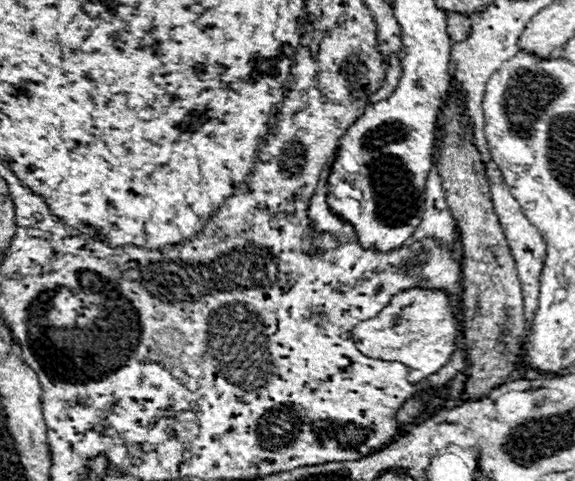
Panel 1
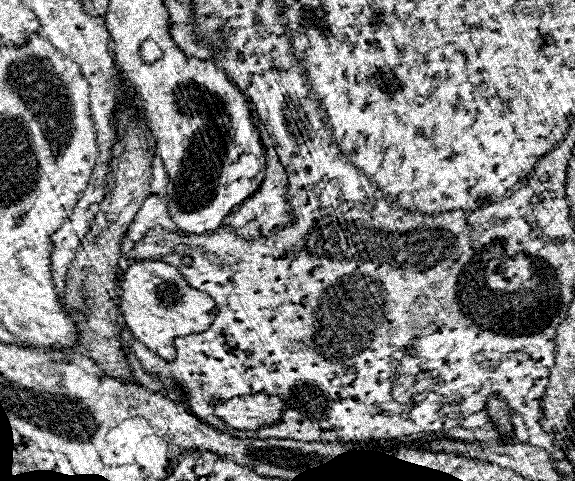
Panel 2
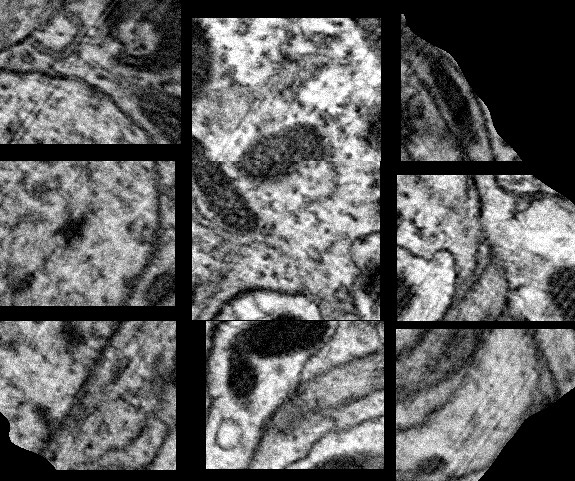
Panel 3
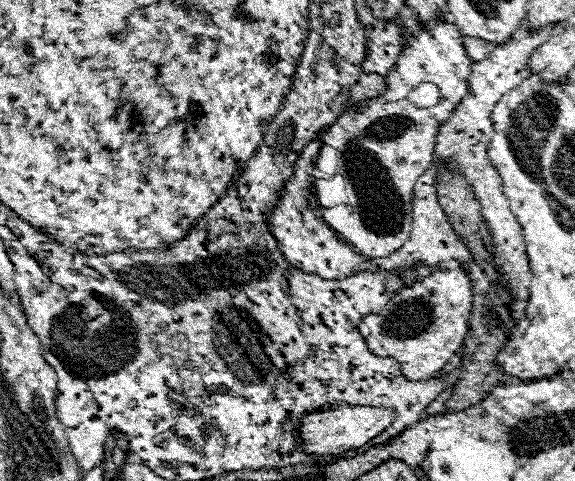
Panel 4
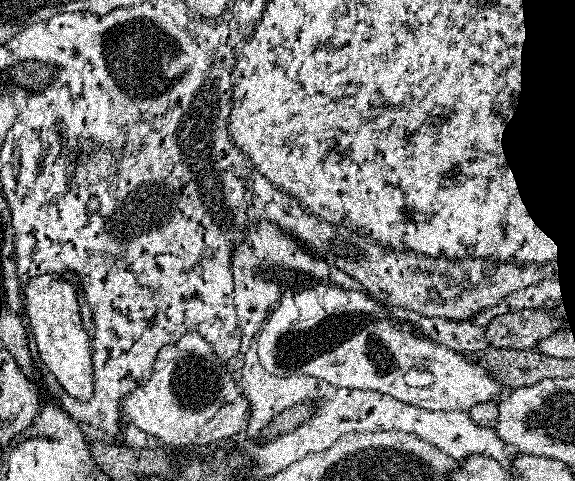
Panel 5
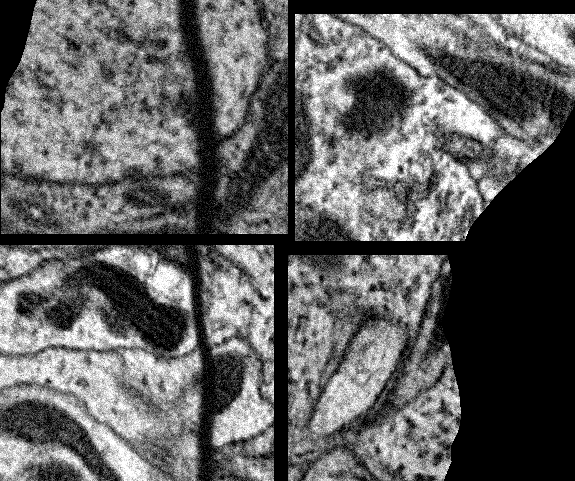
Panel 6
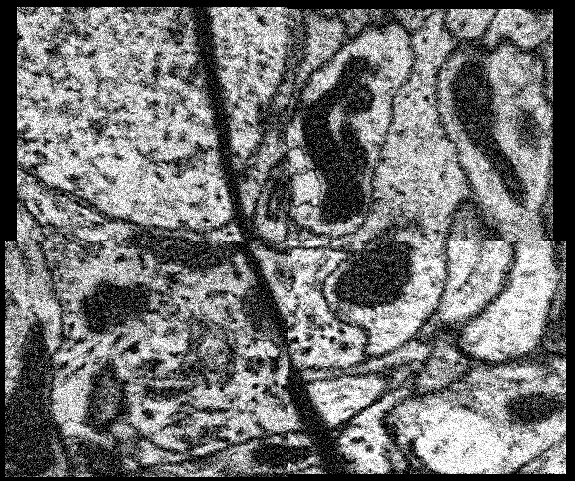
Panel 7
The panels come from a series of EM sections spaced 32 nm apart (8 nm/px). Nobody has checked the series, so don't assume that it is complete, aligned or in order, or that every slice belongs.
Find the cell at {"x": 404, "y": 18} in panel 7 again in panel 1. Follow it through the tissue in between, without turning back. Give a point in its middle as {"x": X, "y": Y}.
{"x": 459, "y": 27}

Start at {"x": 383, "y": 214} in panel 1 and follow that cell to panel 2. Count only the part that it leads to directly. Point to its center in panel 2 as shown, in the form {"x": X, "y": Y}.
{"x": 197, "y": 124}

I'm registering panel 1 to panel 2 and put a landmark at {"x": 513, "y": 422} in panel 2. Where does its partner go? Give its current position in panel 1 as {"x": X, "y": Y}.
{"x": 82, "y": 479}

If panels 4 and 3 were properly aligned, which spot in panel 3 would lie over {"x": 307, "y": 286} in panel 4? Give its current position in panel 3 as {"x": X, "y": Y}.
{"x": 286, "y": 238}

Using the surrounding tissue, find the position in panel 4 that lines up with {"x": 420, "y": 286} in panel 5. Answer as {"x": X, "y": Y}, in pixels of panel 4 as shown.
{"x": 327, "y": 72}

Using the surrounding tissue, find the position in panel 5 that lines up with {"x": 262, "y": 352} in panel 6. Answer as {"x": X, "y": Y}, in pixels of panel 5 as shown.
{"x": 161, "y": 339}

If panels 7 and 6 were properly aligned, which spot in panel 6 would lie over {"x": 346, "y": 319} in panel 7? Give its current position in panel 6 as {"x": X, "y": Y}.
{"x": 260, "y": 373}

